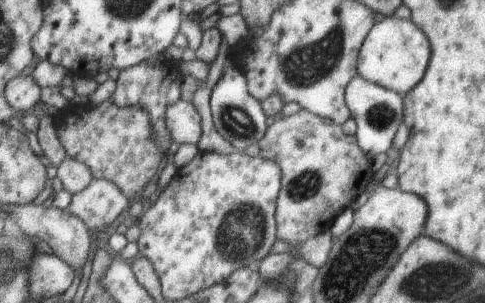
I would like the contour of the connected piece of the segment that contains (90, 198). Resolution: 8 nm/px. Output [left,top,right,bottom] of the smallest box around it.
[67,179,129,234]

